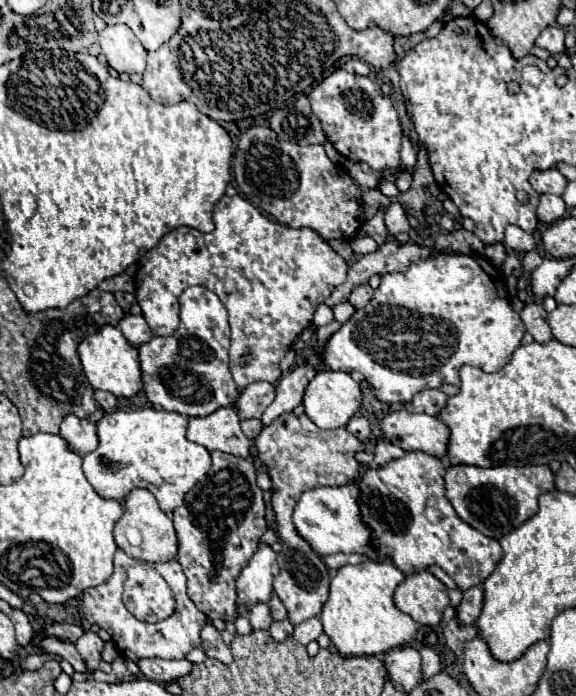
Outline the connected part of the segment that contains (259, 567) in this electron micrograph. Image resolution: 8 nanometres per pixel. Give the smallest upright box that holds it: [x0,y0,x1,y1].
[236,545,278,613]

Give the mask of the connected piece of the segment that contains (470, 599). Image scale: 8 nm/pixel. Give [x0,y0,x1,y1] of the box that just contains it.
[456,587,484,627]

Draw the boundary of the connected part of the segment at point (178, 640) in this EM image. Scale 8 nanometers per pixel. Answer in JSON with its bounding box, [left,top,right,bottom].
[80,549,208,661]

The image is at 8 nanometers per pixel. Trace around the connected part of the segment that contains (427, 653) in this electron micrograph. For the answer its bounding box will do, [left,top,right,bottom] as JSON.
[420,647,442,679]

